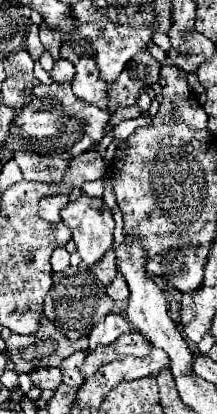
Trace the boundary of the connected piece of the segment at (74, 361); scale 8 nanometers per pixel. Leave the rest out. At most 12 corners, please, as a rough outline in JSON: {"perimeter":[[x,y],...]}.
{"perimeter":[[73,352],[63,360],[63,382],[81,386],[83,360],[89,352]]}

